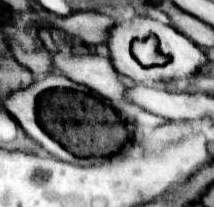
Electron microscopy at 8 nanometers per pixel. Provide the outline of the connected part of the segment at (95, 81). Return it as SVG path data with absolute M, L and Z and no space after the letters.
M56 50L52 52L52 62L62 76L98 92L102 98L124 100L126 86L120 82L118 72L108 58L98 54L72 54Z

